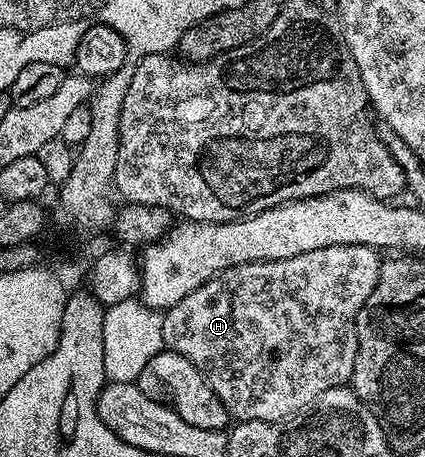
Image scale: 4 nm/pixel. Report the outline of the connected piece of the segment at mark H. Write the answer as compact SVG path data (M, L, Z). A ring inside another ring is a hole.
M336 245L335 247L307 251L307 255L295 255L291 259L248 261L242 265L224 269L211 279L207 279L207 283L195 287L189 295L183 295L183 299L179 299L179 303L164 310L161 326L163 327L165 349L168 352L183 355L183 359L195 363L195 367L205 376L217 398L225 404L230 418L237 421L286 421L289 417L302 413L307 406L315 403L315 399L319 399L319 395L323 395L328 389L342 388L352 378L355 355L357 354L355 322L359 311L367 303L371 291L375 291L375 287L379 283L382 260L382 254L371 251L368 245Z

